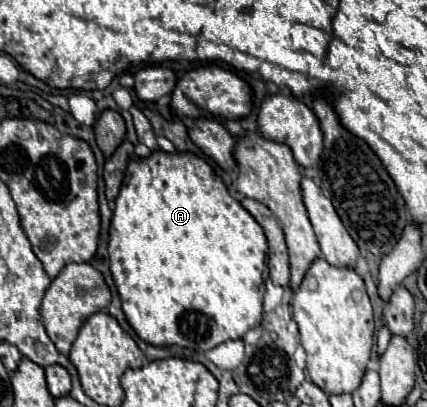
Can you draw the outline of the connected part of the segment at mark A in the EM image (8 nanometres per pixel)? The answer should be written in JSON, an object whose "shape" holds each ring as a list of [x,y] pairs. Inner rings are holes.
{"shape":[[[153,151],[149,157],[135,157],[125,173],[121,191],[115,199],[115,209],[113,209],[113,217],[111,217],[111,227],[109,227],[109,259],[111,259],[111,273],[113,273],[113,281],[115,287],[119,291],[121,297],[121,305],[123,305],[123,313],[129,321],[129,325],[133,327],[133,331],[147,343],[151,345],[159,345],[159,347],[169,347],[169,345],[179,345],[179,347],[187,347],[187,349],[213,349],[215,345],[227,341],[227,339],[241,339],[249,329],[259,327],[261,323],[261,305],[263,305],[263,281],[265,281],[265,259],[267,259],[267,241],[263,235],[261,225],[229,195],[223,179],[213,171],[213,167],[185,151],[175,151],[175,153],[167,153],[167,151]]]}

